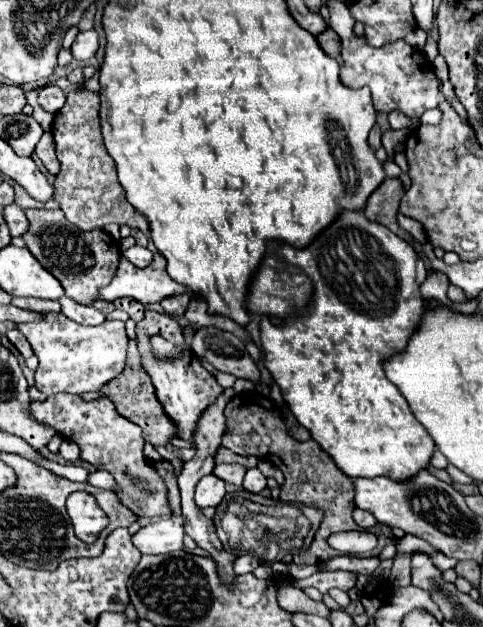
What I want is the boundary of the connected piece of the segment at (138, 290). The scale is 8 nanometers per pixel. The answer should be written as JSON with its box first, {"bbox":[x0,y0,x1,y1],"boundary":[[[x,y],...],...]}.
{"bbox":[96,254,184,304],"boundary":[[[154,254],[154,260],[148,268],[136,268],[128,260],[120,262],[120,272],[112,278],[112,282],[98,290],[96,300],[114,302],[118,298],[130,296],[142,304],[160,302],[164,296],[172,296],[176,292],[184,292],[182,284],[176,284],[166,272],[166,260],[162,254]]]}

